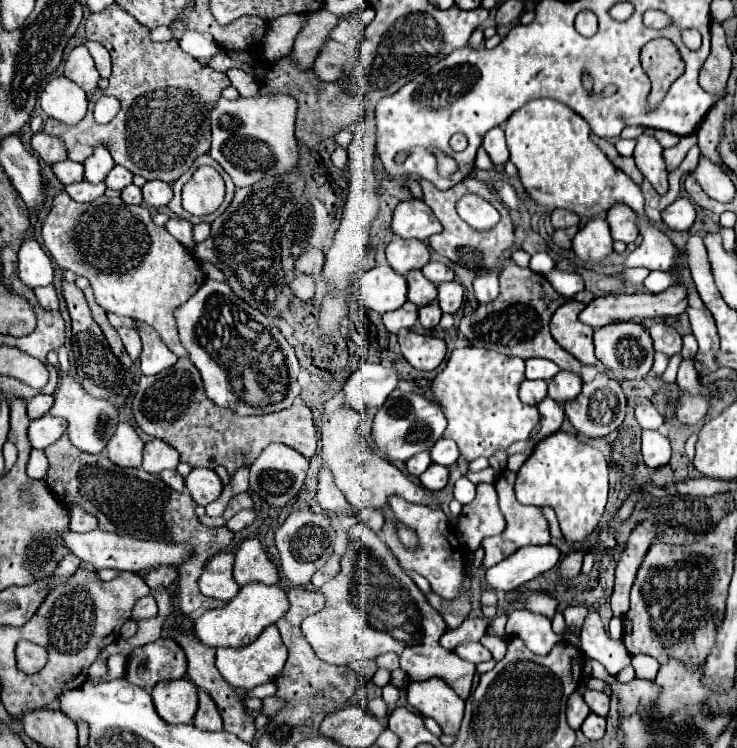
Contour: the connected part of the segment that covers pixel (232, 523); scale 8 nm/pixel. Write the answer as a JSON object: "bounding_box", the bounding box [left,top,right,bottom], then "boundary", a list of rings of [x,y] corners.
{"bounding_box":[226,509,256,531],"boundary":[[[252,509],[240,511],[240,513],[236,513],[236,515],[226,523],[226,527],[228,527],[230,531],[240,531],[240,529],[248,527],[248,525],[254,521],[254,517],[256,517],[256,511],[252,511]]]}

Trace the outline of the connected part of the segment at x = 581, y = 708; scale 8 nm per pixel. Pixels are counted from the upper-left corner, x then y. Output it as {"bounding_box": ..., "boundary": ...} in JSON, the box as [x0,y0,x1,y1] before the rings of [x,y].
{"bounding_box":[566,691,590,731],"boundary":[[[574,691],[574,693],[570,695],[566,715],[568,715],[568,725],[570,725],[574,731],[578,731],[578,729],[580,729],[580,725],[584,723],[584,719],[590,715],[588,705],[586,705],[584,697],[582,697],[578,691]]]}

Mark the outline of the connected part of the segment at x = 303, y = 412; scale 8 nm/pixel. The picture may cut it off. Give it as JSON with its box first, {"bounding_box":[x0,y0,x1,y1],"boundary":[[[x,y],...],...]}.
{"bounding_box":[132,359,316,475],"boundary":[[[178,359],[178,363],[170,369],[164,369],[162,373],[152,375],[152,377],[142,377],[140,383],[138,383],[138,391],[132,399],[132,411],[134,411],[134,419],[136,419],[138,427],[144,433],[172,445],[180,453],[180,459],[190,463],[192,467],[214,469],[216,465],[224,465],[228,469],[228,473],[232,475],[238,467],[252,465],[254,459],[262,453],[262,449],[270,443],[290,445],[290,447],[298,449],[308,459],[316,453],[316,427],[314,427],[314,421],[312,421],[312,411],[304,403],[300,405],[296,401],[290,409],[284,409],[280,413],[258,415],[258,417],[240,417],[240,415],[232,413],[230,409],[222,409],[222,407],[214,405],[204,395],[200,373],[190,359]]]}

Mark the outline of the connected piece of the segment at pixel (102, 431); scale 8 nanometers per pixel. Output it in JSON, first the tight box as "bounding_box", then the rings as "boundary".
{"bounding_box":[50,373,118,455],"boundary":[[[62,373],[58,391],[54,393],[56,401],[54,407],[50,409],[50,415],[56,417],[64,417],[68,421],[68,437],[72,441],[72,445],[84,453],[92,453],[92,455],[100,455],[106,447],[106,441],[112,437],[112,433],[116,431],[118,425],[118,409],[114,405],[110,405],[104,399],[94,399],[90,397],[82,385],[78,381],[74,381],[68,373]]]}

